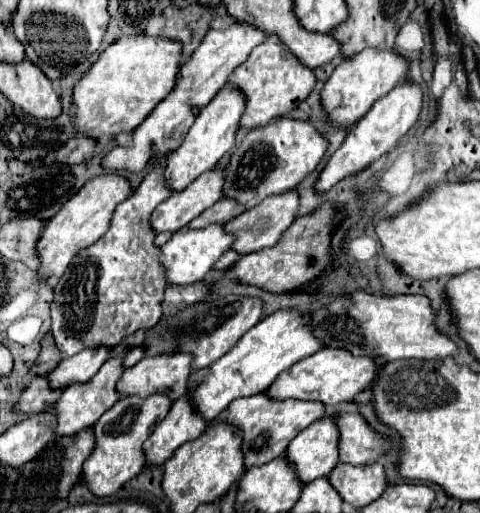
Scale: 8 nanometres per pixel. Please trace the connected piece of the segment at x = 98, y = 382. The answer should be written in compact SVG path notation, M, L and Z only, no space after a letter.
M124 349L118 357L110 357L90 381L74 383L64 389L62 397L56 401L56 407L54 407L54 411L58 413L58 427L56 427L58 435L74 435L80 429L92 427L110 407L114 407L114 403L120 399L120 393L116 391L116 383L120 381L120 375L126 371L124 357L128 353L130 349Z

